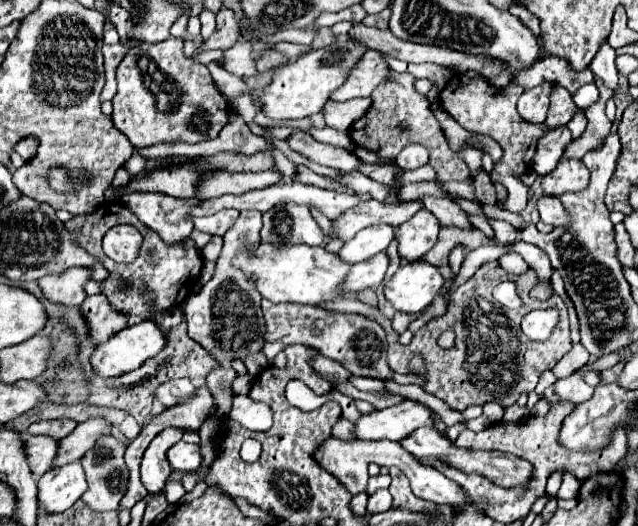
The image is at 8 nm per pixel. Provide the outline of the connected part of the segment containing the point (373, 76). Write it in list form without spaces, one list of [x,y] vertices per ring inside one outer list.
[[[366,50],[366,56],[362,56],[354,70],[348,74],[346,84],[342,84],[334,94],[330,94],[330,100],[344,102],[358,96],[370,96],[374,88],[386,80],[388,66],[384,62],[382,52]]]

